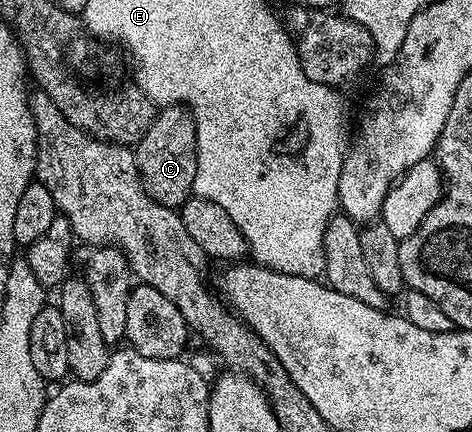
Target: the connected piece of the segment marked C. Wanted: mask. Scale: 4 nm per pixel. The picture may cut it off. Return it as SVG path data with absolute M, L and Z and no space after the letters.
M183 105L159 108L156 119L146 129L140 142L135 144L134 154L140 180L148 196L164 207L183 207L193 194L194 173L198 165L196 122L191 111Z

